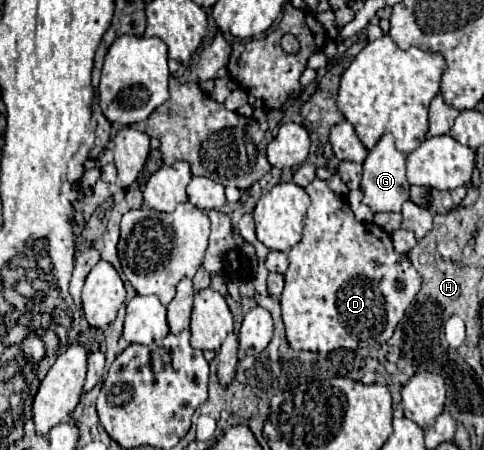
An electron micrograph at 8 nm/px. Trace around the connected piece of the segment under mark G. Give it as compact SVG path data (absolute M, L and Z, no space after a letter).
M386 133L378 145L368 153L366 161L364 161L364 175L362 175L362 185L360 185L362 193L364 193L364 203L374 211L400 211L402 203L408 201L410 197L410 183L406 179L406 155L400 153L394 145L394 137L390 133Z

